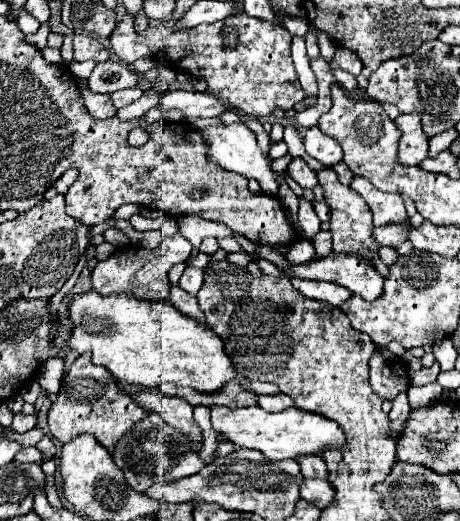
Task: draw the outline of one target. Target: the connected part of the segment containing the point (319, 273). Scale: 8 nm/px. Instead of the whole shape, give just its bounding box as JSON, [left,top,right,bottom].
[257,246,383,302]

